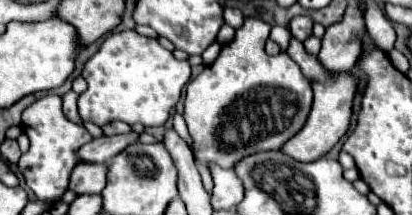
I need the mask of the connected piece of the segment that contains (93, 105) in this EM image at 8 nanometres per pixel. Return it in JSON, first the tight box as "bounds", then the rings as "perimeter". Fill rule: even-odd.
{"bounds":[79,31,191,127],"perimeter":[[[121,31],[107,35],[99,51],[87,59],[81,75],[89,85],[87,91],[79,95],[79,113],[81,107],[89,113],[89,119],[83,121],[99,127],[111,121],[157,127],[169,119],[171,109],[177,105],[181,89],[191,77],[191,67],[187,61],[177,61],[157,39],[143,37],[135,31]]]}

